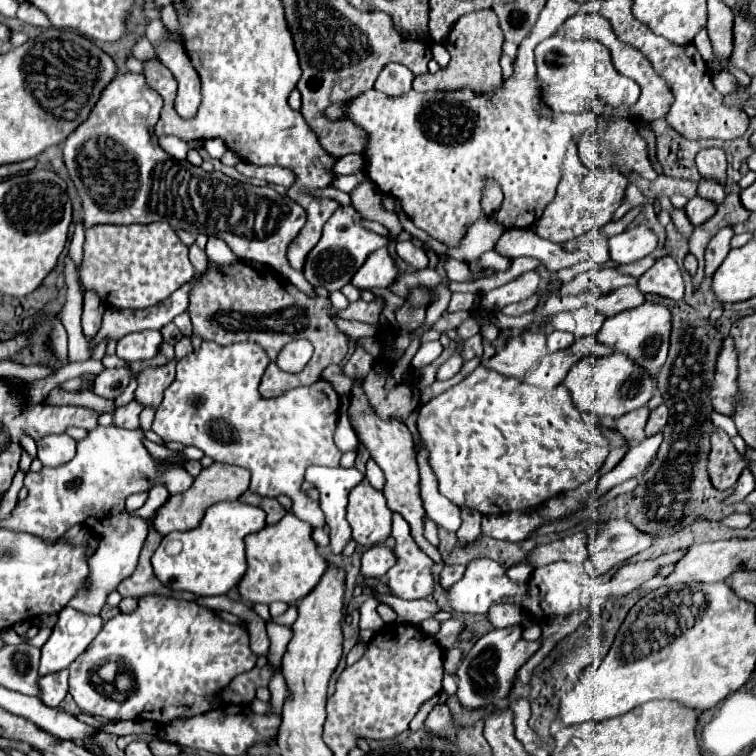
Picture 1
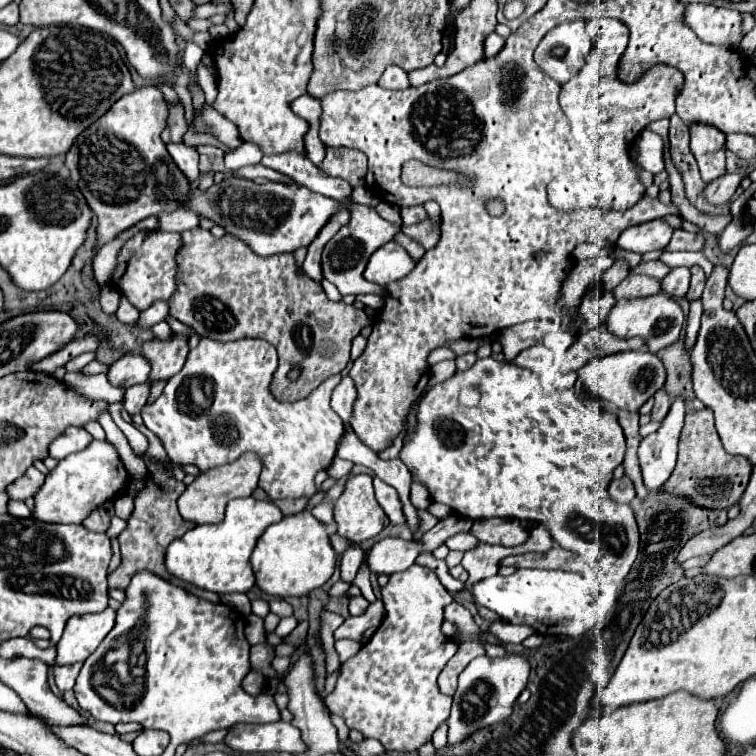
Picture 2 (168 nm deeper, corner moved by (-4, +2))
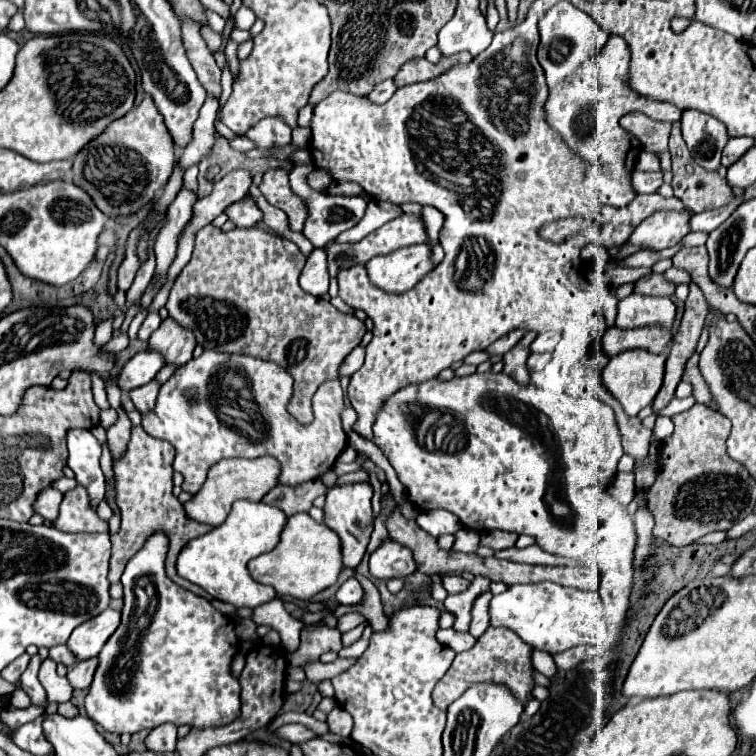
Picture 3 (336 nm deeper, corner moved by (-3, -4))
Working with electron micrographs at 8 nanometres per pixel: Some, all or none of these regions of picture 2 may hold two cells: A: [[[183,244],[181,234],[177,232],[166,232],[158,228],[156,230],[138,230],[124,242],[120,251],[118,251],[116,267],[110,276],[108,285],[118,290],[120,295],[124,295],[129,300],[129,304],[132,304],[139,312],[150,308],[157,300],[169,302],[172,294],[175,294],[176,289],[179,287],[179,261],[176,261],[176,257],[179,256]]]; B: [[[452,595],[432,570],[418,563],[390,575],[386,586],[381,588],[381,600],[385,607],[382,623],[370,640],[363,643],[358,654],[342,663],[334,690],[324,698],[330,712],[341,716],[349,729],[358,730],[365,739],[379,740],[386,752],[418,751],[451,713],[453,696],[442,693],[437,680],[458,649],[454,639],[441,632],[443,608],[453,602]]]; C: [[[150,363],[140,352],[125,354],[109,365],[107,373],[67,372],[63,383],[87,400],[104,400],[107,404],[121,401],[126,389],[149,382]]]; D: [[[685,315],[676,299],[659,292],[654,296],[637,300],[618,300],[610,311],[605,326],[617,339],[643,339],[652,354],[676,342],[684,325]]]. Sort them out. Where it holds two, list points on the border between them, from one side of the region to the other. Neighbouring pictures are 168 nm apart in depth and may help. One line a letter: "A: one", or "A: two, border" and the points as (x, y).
A: one
B: one
C: two, border (107, 373), (107, 379), (124, 391)
D: one

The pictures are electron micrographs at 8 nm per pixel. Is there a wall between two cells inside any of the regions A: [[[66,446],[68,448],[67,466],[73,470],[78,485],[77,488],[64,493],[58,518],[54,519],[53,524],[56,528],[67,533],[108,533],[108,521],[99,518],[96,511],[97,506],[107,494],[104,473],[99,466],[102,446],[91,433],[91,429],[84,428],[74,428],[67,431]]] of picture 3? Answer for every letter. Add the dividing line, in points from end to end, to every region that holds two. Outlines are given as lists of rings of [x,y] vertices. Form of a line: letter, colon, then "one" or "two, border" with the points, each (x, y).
A: two, border (78, 485), (80, 484), (89, 493), (89, 505), (95, 511)

